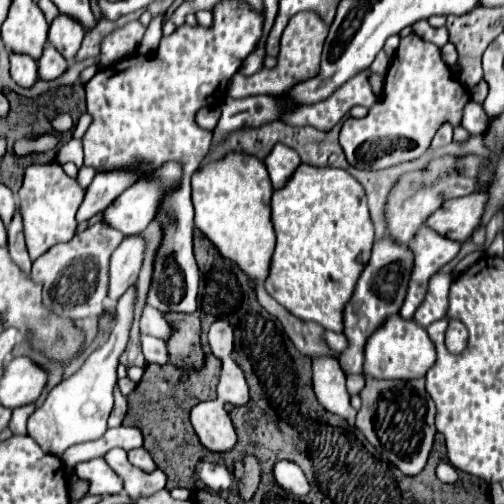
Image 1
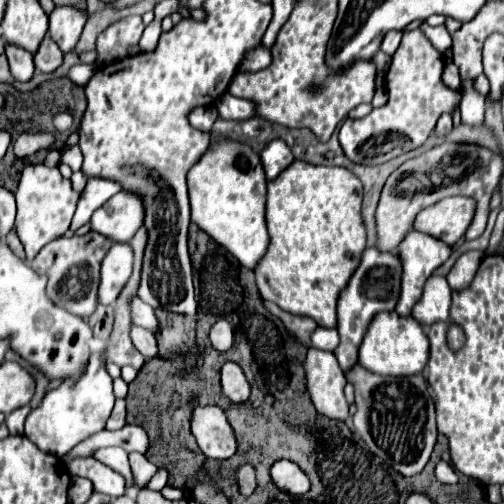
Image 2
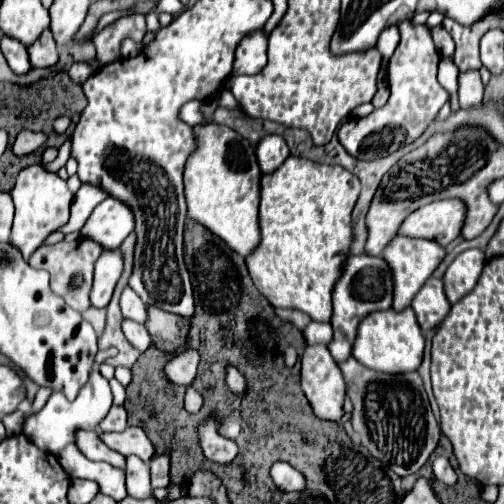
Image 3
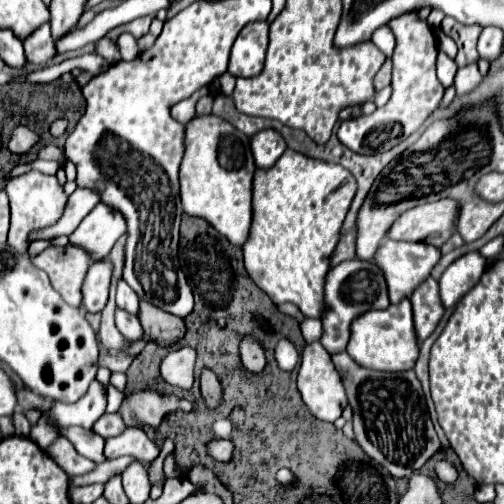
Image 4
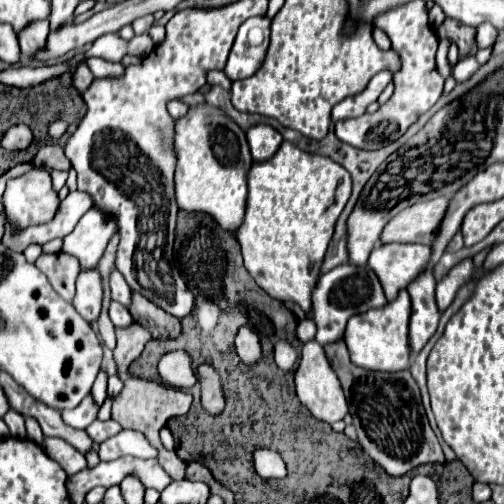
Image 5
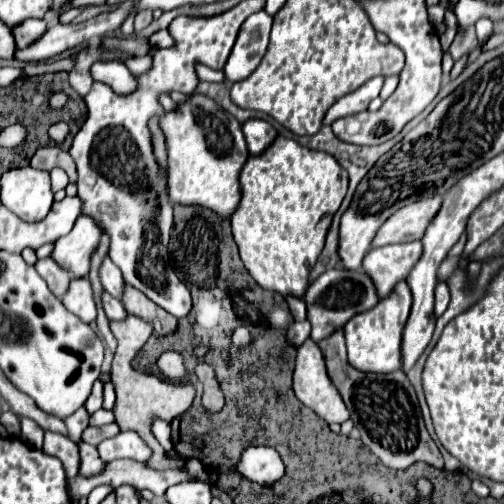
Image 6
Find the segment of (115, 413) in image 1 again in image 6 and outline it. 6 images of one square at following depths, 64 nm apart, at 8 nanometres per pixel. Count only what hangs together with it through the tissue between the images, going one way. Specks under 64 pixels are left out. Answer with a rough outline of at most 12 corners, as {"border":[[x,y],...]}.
{"border":[[118,424],[88,426],[82,440],[98,446],[120,432]]}

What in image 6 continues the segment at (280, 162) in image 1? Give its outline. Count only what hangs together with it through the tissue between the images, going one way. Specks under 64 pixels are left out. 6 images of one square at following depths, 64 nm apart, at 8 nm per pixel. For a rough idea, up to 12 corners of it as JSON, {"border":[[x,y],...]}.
{"border":[[248,120],[242,126],[248,150],[258,156],[278,136],[264,120]]}

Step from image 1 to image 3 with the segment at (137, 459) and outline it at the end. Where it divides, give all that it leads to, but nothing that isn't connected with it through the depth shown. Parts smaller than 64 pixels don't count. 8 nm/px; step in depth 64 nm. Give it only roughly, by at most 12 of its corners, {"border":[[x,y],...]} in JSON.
{"border":[[138,456],[126,458],[126,490],[150,498],[150,466]]}

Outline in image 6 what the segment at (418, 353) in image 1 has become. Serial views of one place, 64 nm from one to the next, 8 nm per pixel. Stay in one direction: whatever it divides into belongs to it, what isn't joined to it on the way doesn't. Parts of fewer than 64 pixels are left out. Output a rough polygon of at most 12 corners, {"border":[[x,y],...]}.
{"border":[[400,282],[346,324],[348,362],[362,372],[402,368],[410,288]]}

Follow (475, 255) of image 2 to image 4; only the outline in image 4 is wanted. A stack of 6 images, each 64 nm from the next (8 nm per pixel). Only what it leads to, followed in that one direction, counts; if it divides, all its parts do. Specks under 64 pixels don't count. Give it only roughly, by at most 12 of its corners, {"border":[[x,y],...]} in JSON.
{"border":[[468,252],[440,278],[440,298],[452,308],[482,276],[486,260]]}

